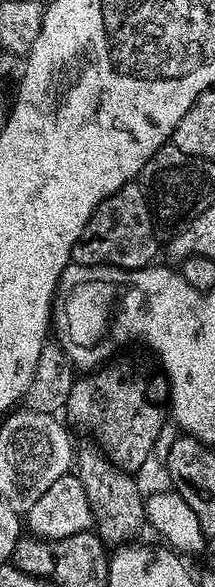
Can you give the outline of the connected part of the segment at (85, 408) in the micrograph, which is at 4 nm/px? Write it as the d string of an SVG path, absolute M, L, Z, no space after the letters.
M108 362L87 374L77 375L74 386L70 386L66 413L78 427L93 436L89 437L112 459L114 466L136 474L151 458L156 439L164 428L166 405L170 400L168 377L151 376L128 364L116 363Z

